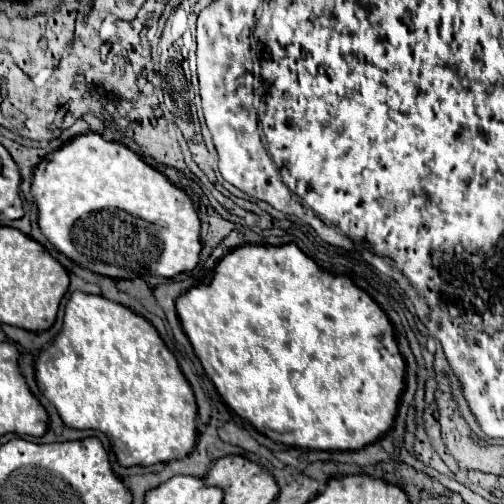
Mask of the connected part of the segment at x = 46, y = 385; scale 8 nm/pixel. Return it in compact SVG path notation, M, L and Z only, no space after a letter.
M72 292L68 306L66 306L66 316L64 316L64 330L56 336L56 340L52 342L52 346L44 352L40 352L38 360L36 360L36 382L40 392L56 406L60 418L64 420L64 424L68 428L78 428L78 430L98 430L102 434L106 434L106 438L110 440L118 464L120 466L150 466L156 462L170 462L170 460L180 460L184 458L196 444L196 416L198 416L198 408L196 408L196 400L192 394L192 388L188 384L188 380L184 378L174 354L168 350L168 346L164 344L164 340L160 338L160 334L156 332L156 328L140 314L134 314L130 308L112 302L104 296L92 296L92 294L84 294L84 292Z

